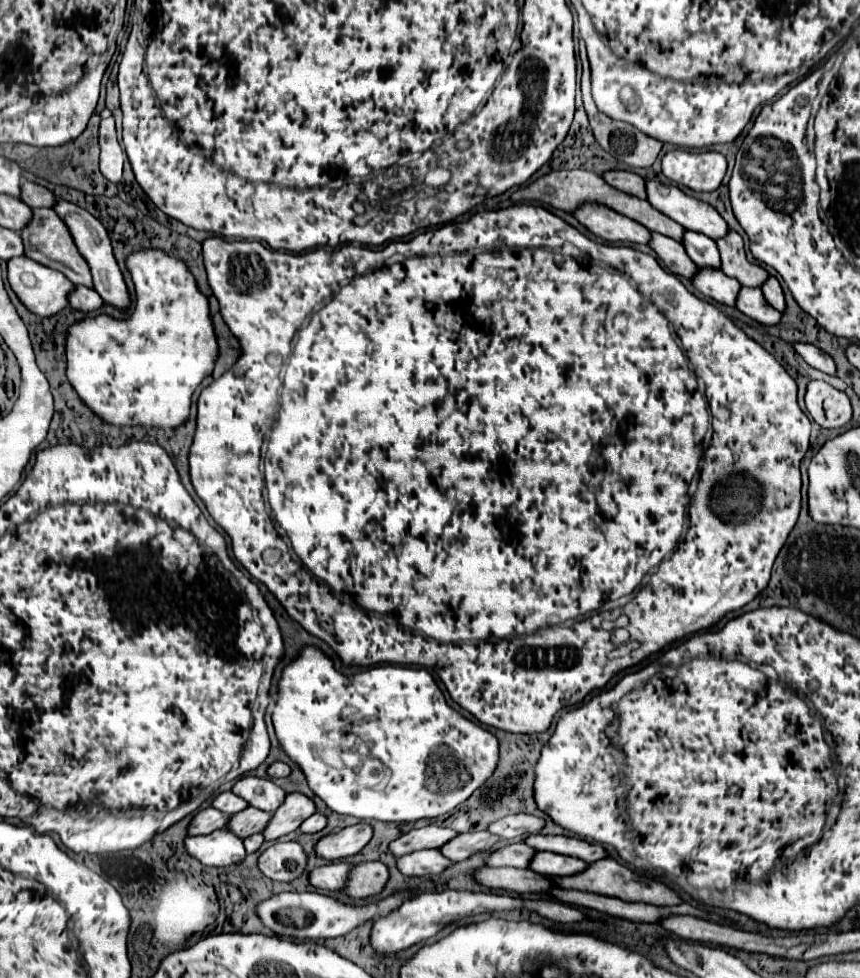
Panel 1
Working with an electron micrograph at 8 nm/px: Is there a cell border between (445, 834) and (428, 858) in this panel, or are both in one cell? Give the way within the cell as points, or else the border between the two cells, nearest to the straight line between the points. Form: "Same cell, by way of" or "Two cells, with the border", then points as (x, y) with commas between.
Two cells, with the border (396, 858), (423, 849), (438, 849)

